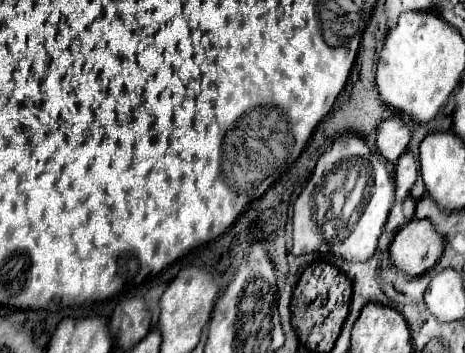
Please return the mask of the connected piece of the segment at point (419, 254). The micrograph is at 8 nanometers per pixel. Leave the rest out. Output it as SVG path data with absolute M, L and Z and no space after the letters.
M412 219L396 233L390 245L390 257L398 271L418 277L436 265L436 261L442 257L442 249L444 239L436 235L432 223Z

